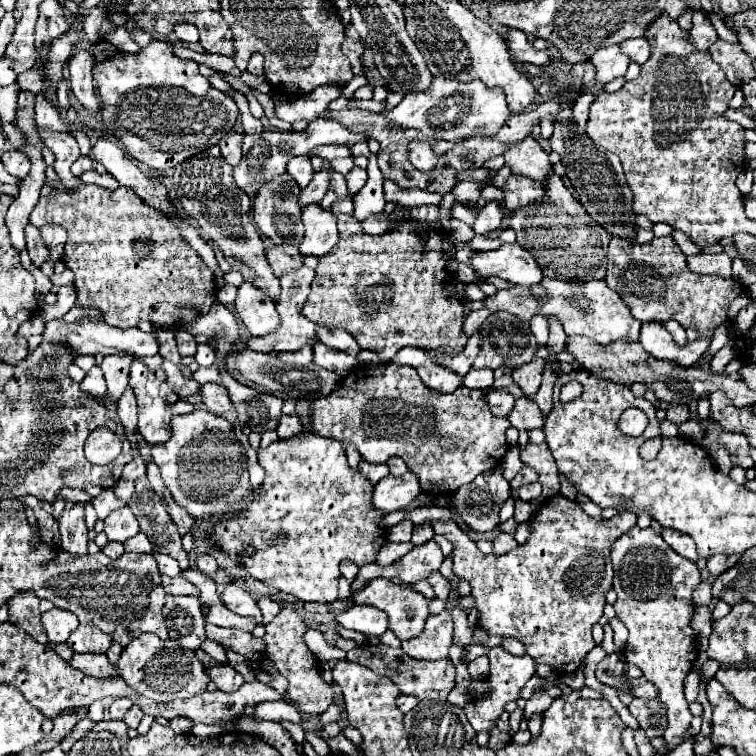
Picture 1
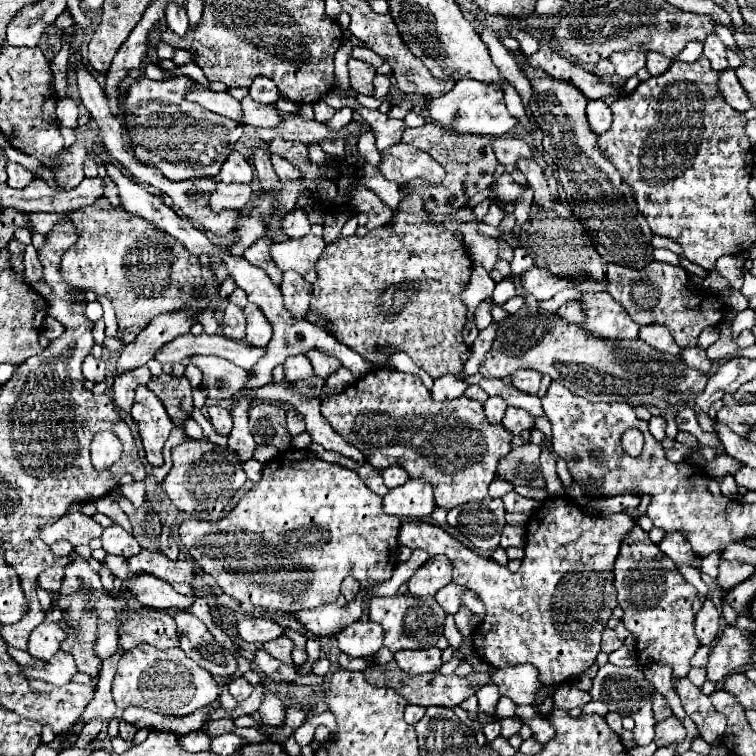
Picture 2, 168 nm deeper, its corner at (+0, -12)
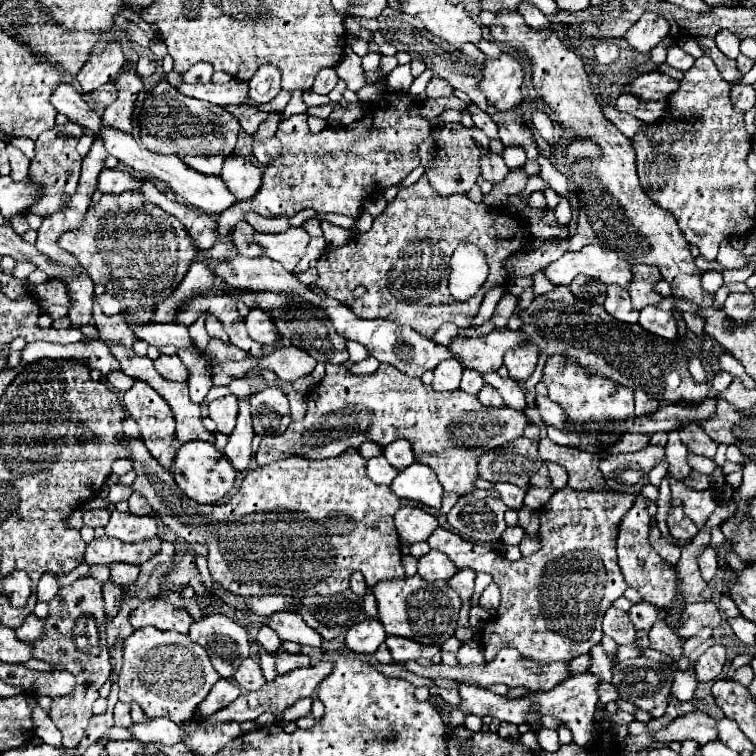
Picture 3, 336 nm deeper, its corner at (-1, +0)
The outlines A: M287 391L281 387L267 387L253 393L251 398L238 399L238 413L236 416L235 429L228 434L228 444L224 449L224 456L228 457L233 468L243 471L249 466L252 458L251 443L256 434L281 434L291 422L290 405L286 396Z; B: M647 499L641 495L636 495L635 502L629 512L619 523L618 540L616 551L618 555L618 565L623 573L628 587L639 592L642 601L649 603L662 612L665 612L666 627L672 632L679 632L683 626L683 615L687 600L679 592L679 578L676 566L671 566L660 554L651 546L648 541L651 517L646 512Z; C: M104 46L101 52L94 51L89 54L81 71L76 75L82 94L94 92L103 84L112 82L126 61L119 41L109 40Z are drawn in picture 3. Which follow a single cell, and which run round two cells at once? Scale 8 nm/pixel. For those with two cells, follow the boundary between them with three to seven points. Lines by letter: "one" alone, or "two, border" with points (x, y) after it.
A: two, border (250, 398), (251, 425), (256, 433)
B: one
C: one

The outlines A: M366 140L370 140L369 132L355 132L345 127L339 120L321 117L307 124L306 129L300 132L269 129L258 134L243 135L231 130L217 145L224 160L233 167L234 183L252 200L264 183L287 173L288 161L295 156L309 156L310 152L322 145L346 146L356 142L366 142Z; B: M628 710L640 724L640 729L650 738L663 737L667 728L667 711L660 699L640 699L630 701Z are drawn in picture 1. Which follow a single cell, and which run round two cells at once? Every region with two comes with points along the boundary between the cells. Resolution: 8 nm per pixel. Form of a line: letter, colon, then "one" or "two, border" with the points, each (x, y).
A: two, border (243, 135), (242, 155), (235, 167)
B: one

